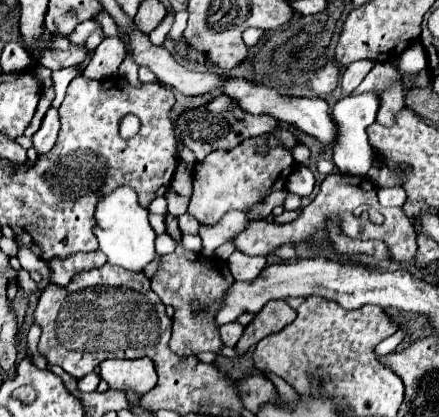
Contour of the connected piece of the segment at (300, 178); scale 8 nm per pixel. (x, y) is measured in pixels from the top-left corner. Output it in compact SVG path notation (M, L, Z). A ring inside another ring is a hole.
M298 164L298 166L294 168L294 172L288 176L286 188L288 188L290 192L298 194L300 198L304 198L304 196L310 196L310 194L312 194L314 182L316 182L314 174L312 174L306 166L300 166L300 164Z

